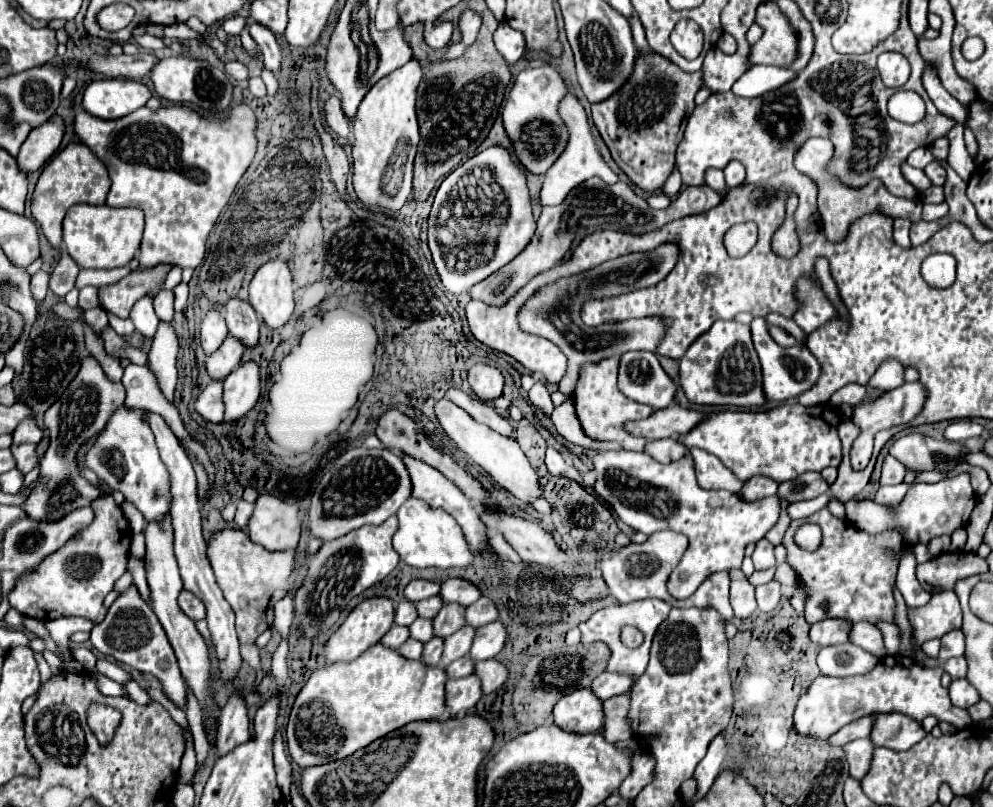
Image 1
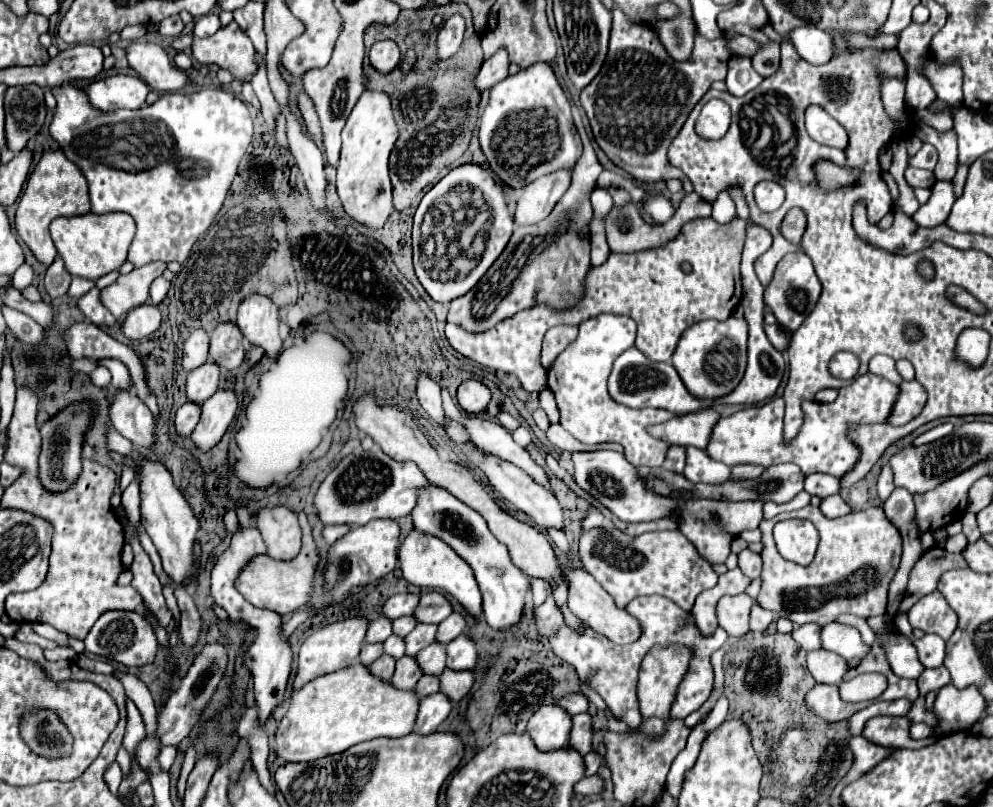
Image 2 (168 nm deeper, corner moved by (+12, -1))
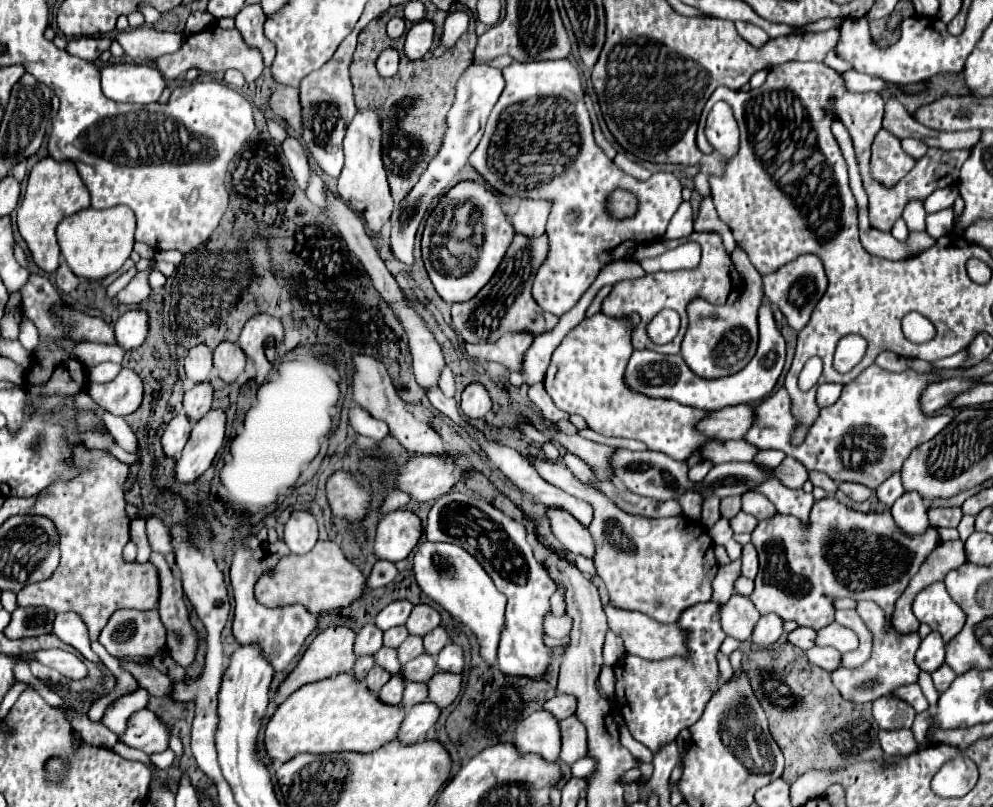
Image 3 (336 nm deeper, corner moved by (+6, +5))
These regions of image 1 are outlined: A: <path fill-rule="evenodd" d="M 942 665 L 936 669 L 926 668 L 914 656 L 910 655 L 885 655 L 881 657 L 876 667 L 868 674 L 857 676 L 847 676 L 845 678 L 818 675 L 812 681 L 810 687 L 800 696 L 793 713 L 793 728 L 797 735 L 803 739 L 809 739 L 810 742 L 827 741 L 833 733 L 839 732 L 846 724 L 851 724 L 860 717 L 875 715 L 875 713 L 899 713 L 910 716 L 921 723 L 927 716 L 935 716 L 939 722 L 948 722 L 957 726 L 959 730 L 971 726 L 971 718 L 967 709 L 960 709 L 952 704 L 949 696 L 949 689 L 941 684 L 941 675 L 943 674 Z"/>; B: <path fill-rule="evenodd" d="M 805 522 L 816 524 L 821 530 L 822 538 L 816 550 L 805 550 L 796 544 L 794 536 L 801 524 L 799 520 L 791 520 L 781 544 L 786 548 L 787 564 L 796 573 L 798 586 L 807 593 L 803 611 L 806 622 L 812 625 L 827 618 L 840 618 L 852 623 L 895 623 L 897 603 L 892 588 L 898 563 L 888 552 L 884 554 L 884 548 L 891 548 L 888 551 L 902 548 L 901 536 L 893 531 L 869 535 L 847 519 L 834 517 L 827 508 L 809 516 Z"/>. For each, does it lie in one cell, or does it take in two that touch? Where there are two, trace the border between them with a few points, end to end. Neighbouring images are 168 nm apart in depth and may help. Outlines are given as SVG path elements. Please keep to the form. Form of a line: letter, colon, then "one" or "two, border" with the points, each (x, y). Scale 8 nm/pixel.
A: one
B: one

